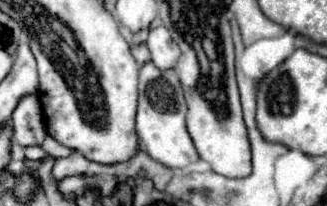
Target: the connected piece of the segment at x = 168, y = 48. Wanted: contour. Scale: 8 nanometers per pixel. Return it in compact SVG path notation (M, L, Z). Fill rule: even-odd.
M157 27L149 31L147 47L151 51L151 61L157 69L173 69L177 59L181 57L179 45L175 45L175 41L171 39L165 27Z

